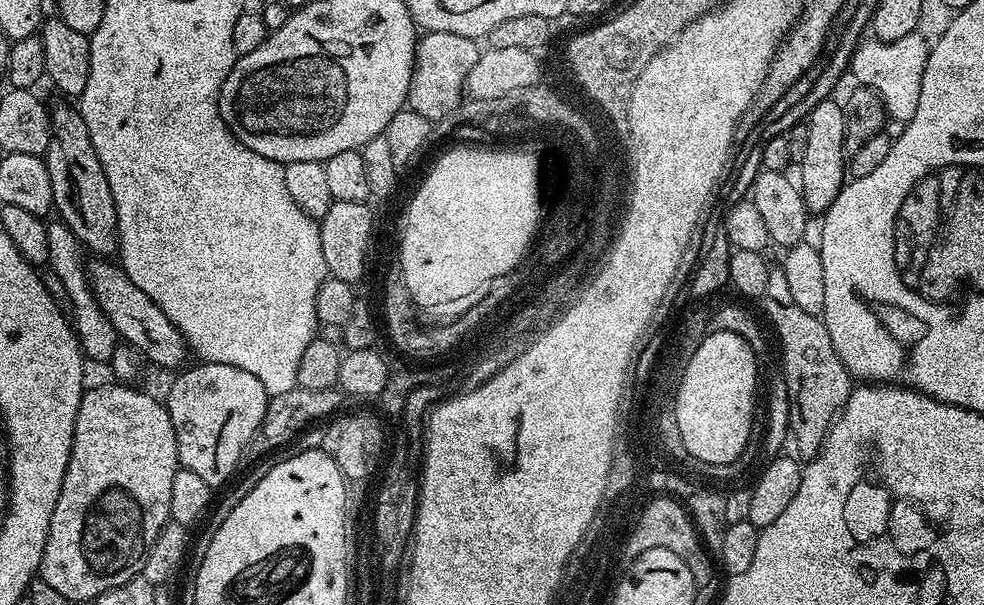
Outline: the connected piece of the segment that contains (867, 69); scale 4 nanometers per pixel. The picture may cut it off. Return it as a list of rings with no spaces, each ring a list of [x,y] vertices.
[[[915,32],[898,40],[883,41],[879,38],[863,39],[852,56],[851,75],[861,87],[874,89],[884,103],[887,115],[905,124],[914,118],[920,109],[921,84],[924,78],[925,62],[930,51],[928,42]]]

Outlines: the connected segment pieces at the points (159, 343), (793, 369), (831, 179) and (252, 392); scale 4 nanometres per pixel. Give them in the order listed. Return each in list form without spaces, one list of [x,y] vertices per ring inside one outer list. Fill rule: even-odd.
[[[89,259],[86,271],[88,285],[92,287],[98,306],[112,324],[113,333],[121,341],[138,350],[145,361],[150,360],[148,362],[151,365],[169,370],[179,369],[181,367],[179,364],[190,356],[190,349],[184,340],[184,335],[180,333],[178,326],[174,326],[174,322],[170,322],[162,306],[158,306],[158,302],[154,302],[150,294],[142,294],[142,290],[138,290],[138,286],[130,282],[123,268],[117,266],[111,259]]]
[[[783,267],[772,268],[762,303],[770,322],[768,324],[774,329],[775,339],[779,343],[780,357],[786,362],[788,375],[793,377],[792,383],[788,386],[788,431],[791,443],[796,443],[795,451],[801,457],[815,458],[820,455],[832,423],[838,419],[846,406],[848,396],[854,387],[853,377],[848,375],[848,368],[838,358],[834,342],[830,342],[830,334],[823,319],[814,314],[806,314],[806,310],[801,310],[794,303]]]
[[[829,98],[818,102],[806,117],[810,139],[806,142],[806,158],[798,165],[798,183],[804,194],[804,205],[809,213],[823,214],[834,202],[834,198],[846,183],[846,155],[844,152],[844,135],[846,122],[841,101]]]
[[[196,362],[189,372],[183,372],[173,379],[166,401],[176,435],[179,467],[194,470],[207,484],[227,485],[228,475],[239,466],[248,443],[257,439],[268,409],[268,386],[238,366]]]

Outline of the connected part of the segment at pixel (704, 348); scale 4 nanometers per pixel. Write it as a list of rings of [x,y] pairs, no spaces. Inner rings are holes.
[[[728,332],[710,333],[690,358],[676,389],[678,432],[694,461],[732,464],[752,436],[752,403],[758,398],[755,354],[743,338]]]

